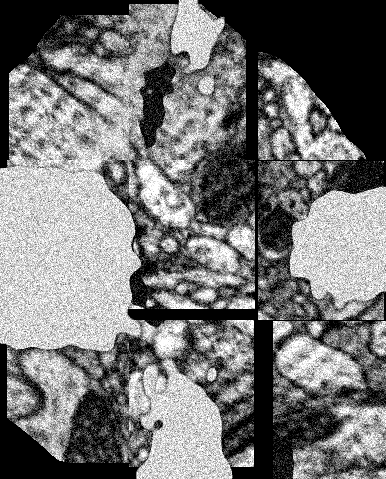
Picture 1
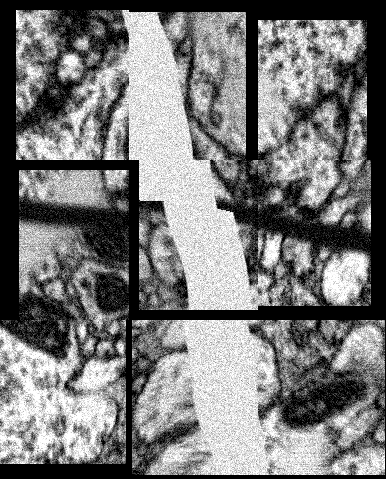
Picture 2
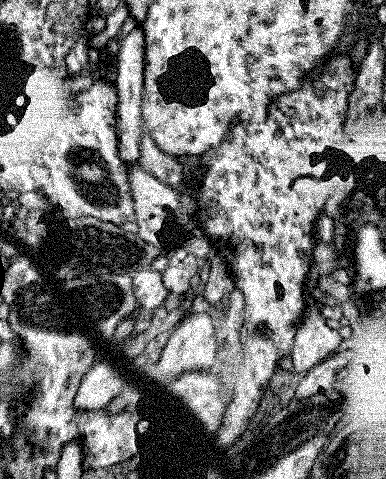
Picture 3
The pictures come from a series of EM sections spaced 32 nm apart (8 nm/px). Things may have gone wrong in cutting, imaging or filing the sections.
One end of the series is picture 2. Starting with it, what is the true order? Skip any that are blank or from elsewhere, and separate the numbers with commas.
2, 1, 3

